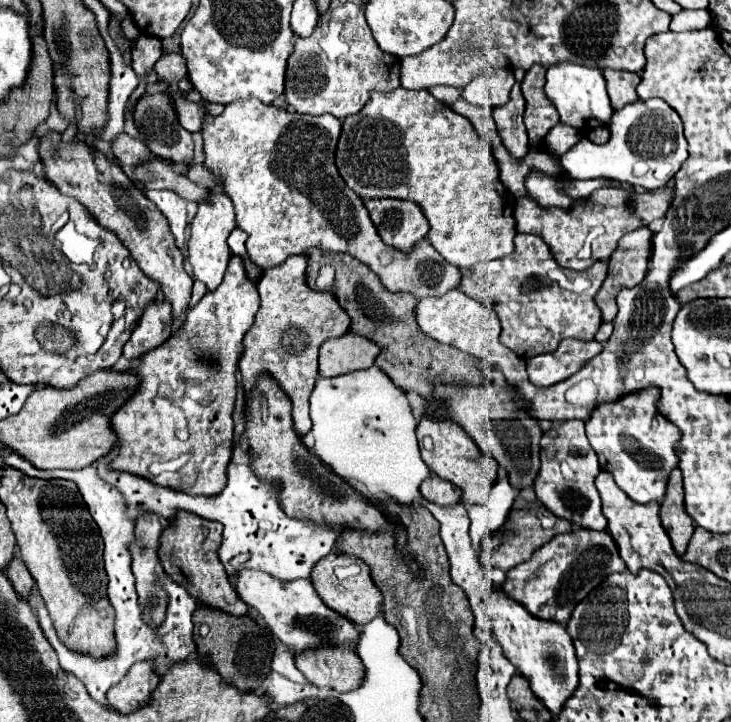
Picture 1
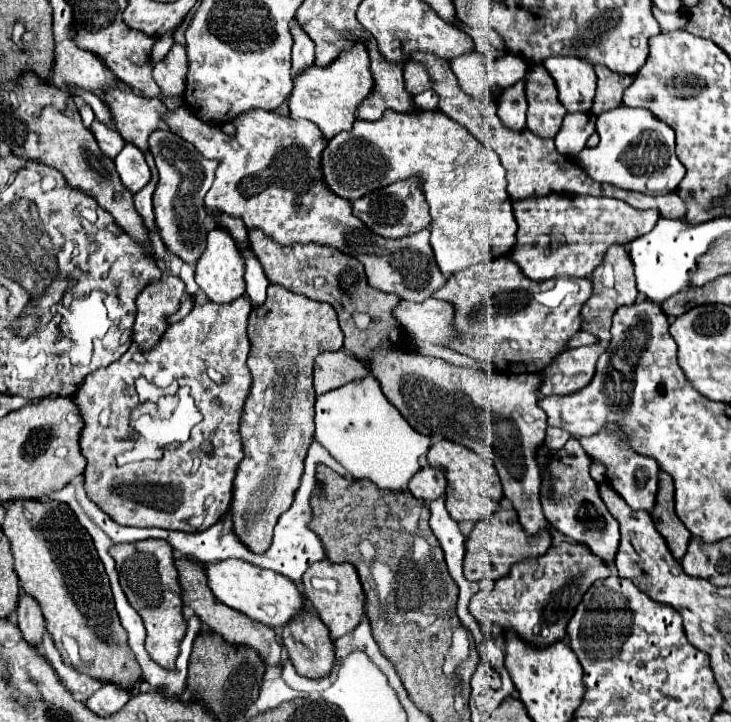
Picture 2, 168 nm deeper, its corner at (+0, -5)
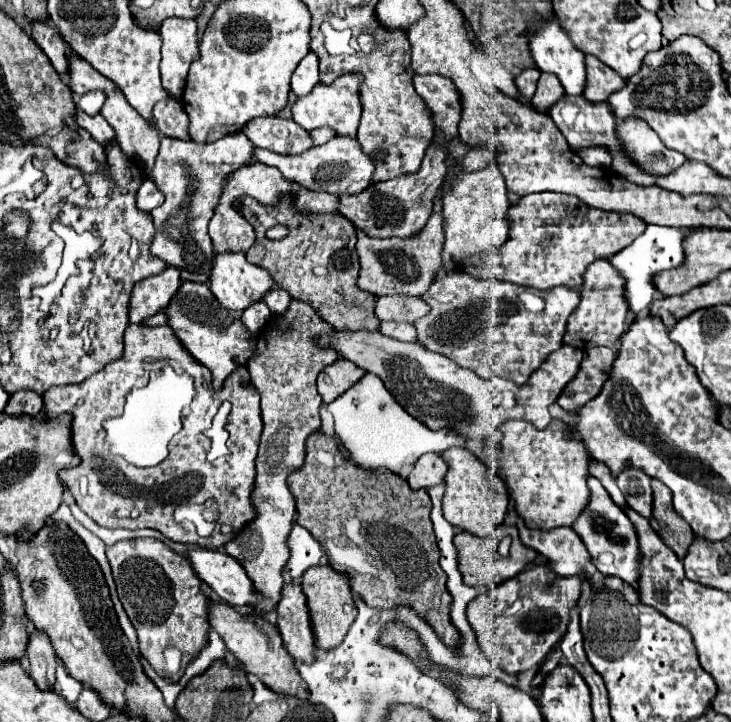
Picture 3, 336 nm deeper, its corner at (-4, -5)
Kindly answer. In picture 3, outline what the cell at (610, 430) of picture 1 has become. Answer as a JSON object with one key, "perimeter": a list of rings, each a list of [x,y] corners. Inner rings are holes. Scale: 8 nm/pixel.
{"perimeter":[[[624,469],[618,477],[616,483],[620,491],[626,497],[626,503],[640,513],[642,517],[650,519],[652,515],[652,489],[650,489],[650,477],[642,473],[640,469]]]}

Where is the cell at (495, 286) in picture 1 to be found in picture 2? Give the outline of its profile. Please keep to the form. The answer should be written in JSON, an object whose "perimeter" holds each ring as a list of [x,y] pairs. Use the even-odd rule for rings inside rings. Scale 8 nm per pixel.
{"perimeter":[[[496,257],[486,263],[472,265],[460,273],[454,273],[448,283],[436,291],[436,299],[444,299],[456,305],[454,325],[472,341],[454,341],[452,349],[478,359],[488,373],[492,365],[498,373],[534,373],[550,365],[550,361],[564,351],[568,341],[582,331],[580,309],[592,295],[592,281],[578,279],[580,293],[566,295],[558,307],[546,307],[536,303],[534,293],[554,287],[550,281],[532,281],[520,273],[520,267],[510,257]]]}

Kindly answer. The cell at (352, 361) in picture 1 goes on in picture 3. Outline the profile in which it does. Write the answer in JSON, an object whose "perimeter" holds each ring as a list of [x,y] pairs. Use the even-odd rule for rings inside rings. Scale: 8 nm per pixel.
{"perimeter":[[[338,359],[328,365],[318,377],[318,393],[322,395],[324,403],[332,403],[338,399],[346,389],[350,389],[356,381],[360,381],[364,371],[348,359]]]}

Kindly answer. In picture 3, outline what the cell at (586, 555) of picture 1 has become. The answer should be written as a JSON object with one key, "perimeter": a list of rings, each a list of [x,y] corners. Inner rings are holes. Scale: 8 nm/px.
{"perimeter":[[[536,565],[476,597],[466,613],[484,657],[504,673],[518,675],[542,665],[550,649],[558,645],[566,633],[570,607],[576,605],[580,593],[580,577],[562,579],[554,575],[548,565]]]}

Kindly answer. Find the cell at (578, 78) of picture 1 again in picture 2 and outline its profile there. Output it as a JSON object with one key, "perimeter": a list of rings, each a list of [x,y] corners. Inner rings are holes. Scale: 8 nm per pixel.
{"perimeter":[[[550,57],[542,63],[558,87],[558,99],[566,113],[592,113],[596,95],[594,65],[578,57]]]}

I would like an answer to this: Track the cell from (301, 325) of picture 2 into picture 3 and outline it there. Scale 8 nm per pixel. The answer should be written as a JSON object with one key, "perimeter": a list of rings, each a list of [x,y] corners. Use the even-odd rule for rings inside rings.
{"perimeter":[[[292,301],[288,311],[282,315],[274,315],[272,321],[268,323],[268,329],[262,329],[262,333],[258,335],[258,349],[256,355],[250,359],[248,363],[248,373],[252,377],[252,385],[258,389],[260,397],[262,397],[262,421],[264,421],[264,431],[260,437],[260,449],[258,449],[258,457],[256,457],[256,489],[252,491],[252,503],[258,511],[258,517],[254,521],[250,521],[236,537],[234,541],[230,541],[226,545],[226,553],[230,557],[236,557],[236,561],[240,561],[240,565],[244,567],[244,571],[248,573],[248,577],[252,577],[252,585],[256,585],[256,589],[260,589],[260,593],[264,593],[264,601],[260,601],[260,605],[256,605],[254,613],[262,615],[262,613],[270,613],[274,609],[274,605],[280,601],[280,591],[284,585],[282,579],[282,569],[288,561],[288,533],[292,531],[292,523],[294,523],[294,515],[296,515],[296,501],[286,485],[286,477],[300,469],[300,465],[304,463],[306,457],[306,437],[310,433],[314,433],[316,429],[320,429],[320,405],[322,405],[322,397],[316,391],[316,377],[318,373],[326,367],[332,365],[338,355],[334,349],[318,349],[314,337],[328,333],[330,325],[326,325],[326,321],[312,311],[312,305],[302,303],[302,301]]]}

